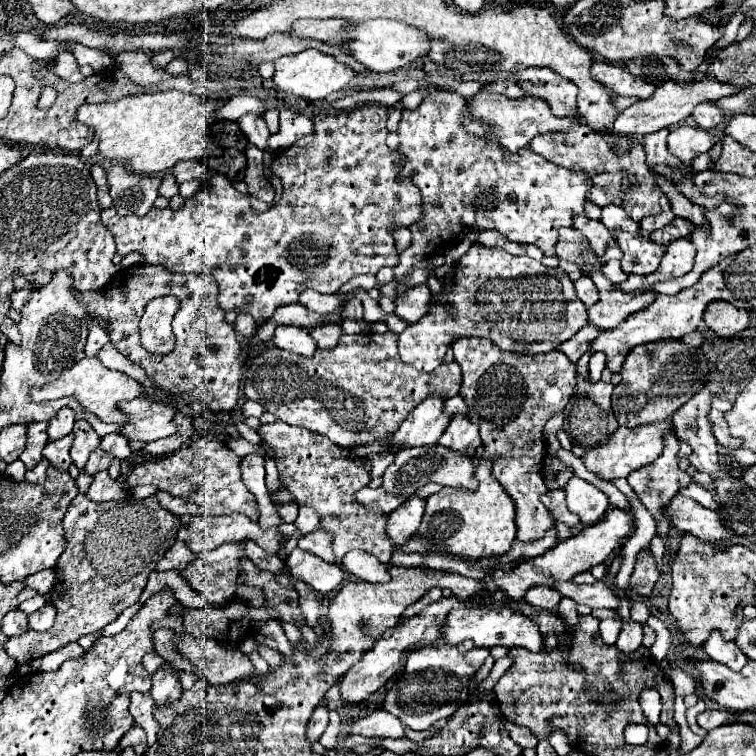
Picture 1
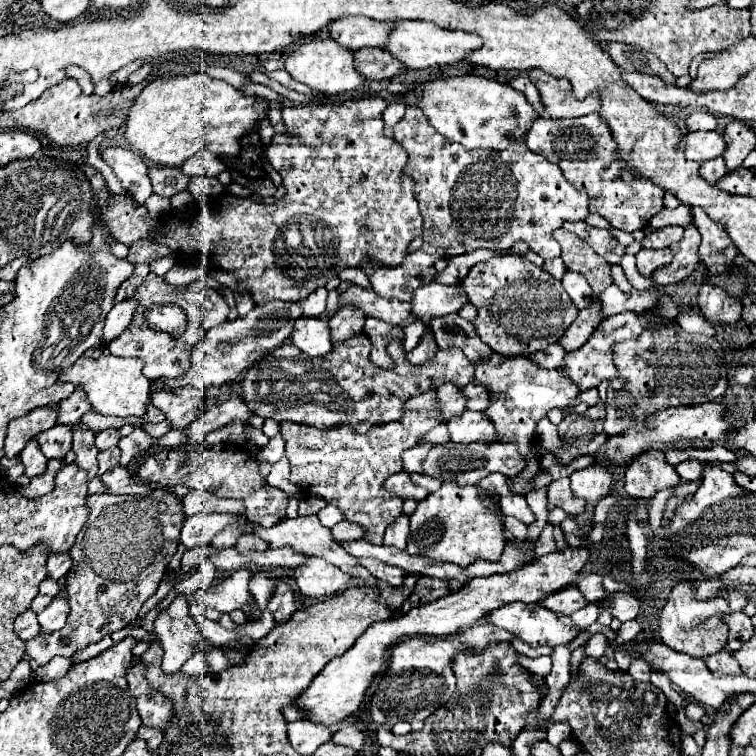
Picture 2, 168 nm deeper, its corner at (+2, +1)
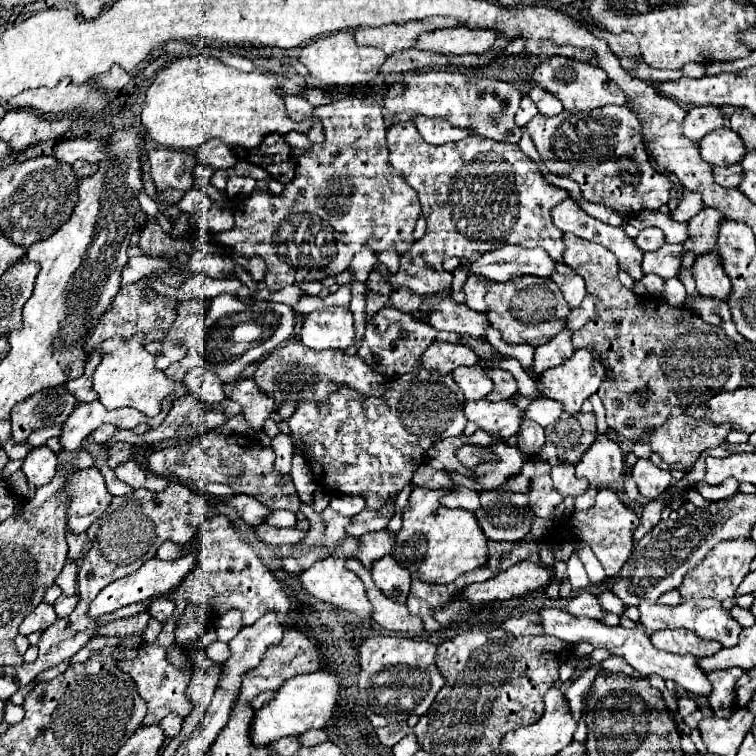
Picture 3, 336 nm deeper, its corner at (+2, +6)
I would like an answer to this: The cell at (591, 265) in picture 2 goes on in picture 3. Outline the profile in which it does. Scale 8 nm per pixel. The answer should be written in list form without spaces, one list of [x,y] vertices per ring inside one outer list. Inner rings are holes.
[[[564,234],[566,252],[564,264],[568,264],[586,282],[586,292],[600,302],[596,304],[596,316],[572,334],[574,350],[588,348],[606,366],[606,378],[600,384],[598,396],[606,408],[606,422],[612,430],[626,438],[640,438],[652,428],[660,426],[674,406],[698,406],[720,392],[730,392],[740,386],[742,358],[736,356],[736,344],[728,336],[716,336],[716,326],[706,324],[698,314],[688,308],[674,308],[660,296],[636,296],[618,280],[616,256],[594,242]]]

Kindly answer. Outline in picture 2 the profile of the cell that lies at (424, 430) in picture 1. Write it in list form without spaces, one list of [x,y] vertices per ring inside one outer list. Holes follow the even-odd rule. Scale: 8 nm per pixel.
[[[444,383],[436,389],[436,403],[440,413],[440,423],[448,423],[452,417],[460,415],[466,409],[462,389],[454,387],[452,383]]]

